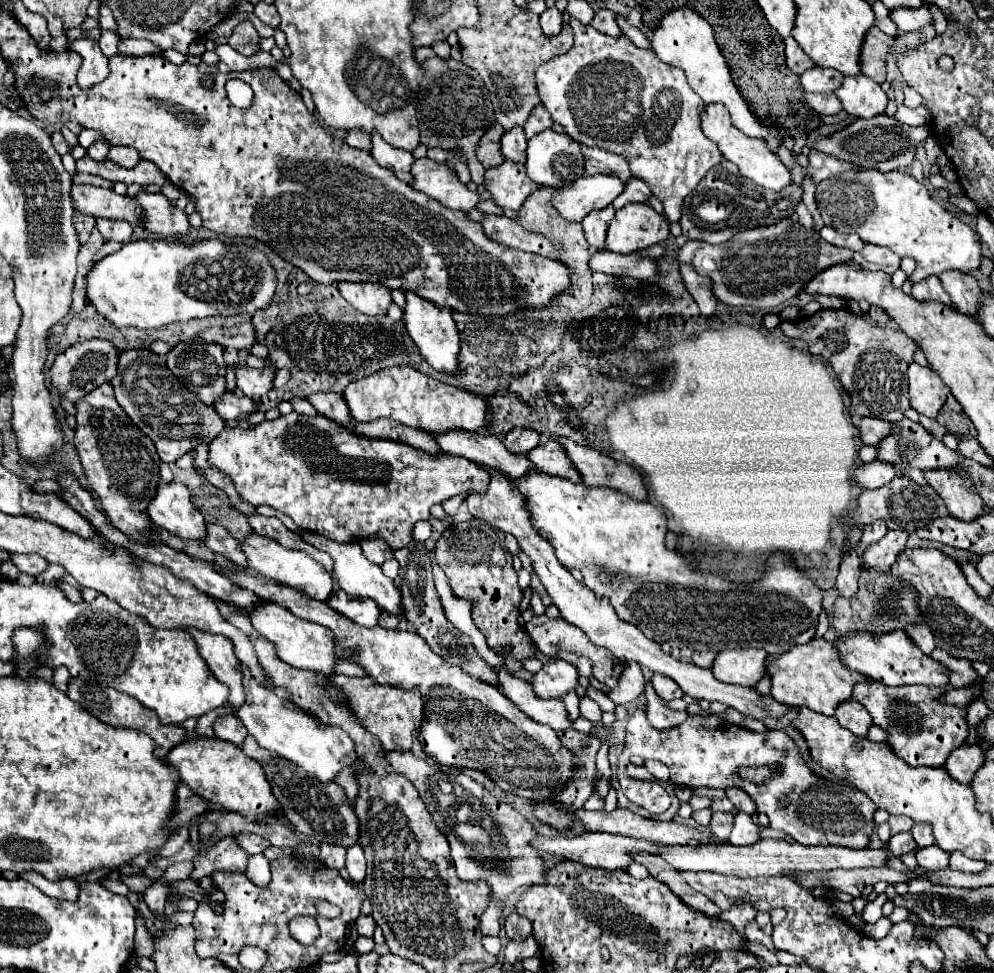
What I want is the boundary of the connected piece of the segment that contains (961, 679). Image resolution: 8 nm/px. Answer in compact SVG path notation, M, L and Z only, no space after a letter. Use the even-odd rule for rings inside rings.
M934 649L932 657L950 669L950 689L964 687L964 685L968 685L970 681L978 679L976 671L972 669L972 663L966 661L966 659L950 657L950 655L948 655L946 651L942 651L942 649Z

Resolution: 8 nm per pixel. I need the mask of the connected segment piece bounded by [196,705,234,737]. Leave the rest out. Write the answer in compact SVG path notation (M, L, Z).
M222 705L222 707L218 707L218 709L214 709L214 711L206 713L206 715L202 715L202 717L198 719L196 735L202 735L202 737L214 737L214 733L212 733L212 725L214 725L214 721L216 721L222 713L234 713L234 711L232 711L230 707L226 707L226 705Z

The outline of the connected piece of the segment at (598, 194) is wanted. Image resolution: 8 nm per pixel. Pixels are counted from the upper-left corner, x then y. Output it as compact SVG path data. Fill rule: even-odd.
M584 175L570 187L558 189L554 207L568 221L582 221L592 209L604 209L622 191L626 183L614 175Z

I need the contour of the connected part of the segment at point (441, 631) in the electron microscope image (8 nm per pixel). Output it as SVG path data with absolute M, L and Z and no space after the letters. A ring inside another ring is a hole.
M410 543L400 551L394 551L394 557L400 563L400 591L402 591L402 607L406 609L406 619L412 623L416 633L430 645L434 653L438 653L442 659L446 659L452 665L460 665L466 673L472 677L498 685L494 681L494 669L474 651L472 641L468 635L462 635L446 617L440 607L440 599L434 589L434 579L432 579L432 565L430 565L430 555L428 555L426 543Z

